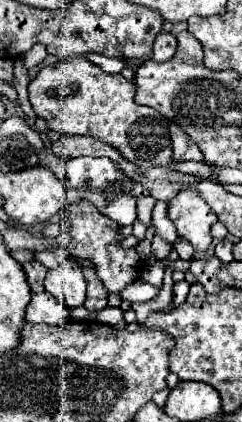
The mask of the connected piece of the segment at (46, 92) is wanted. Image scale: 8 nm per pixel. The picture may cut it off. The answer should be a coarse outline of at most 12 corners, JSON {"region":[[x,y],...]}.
{"region":[[83,56],[45,66],[29,102],[59,134],[171,162],[169,120]]}

